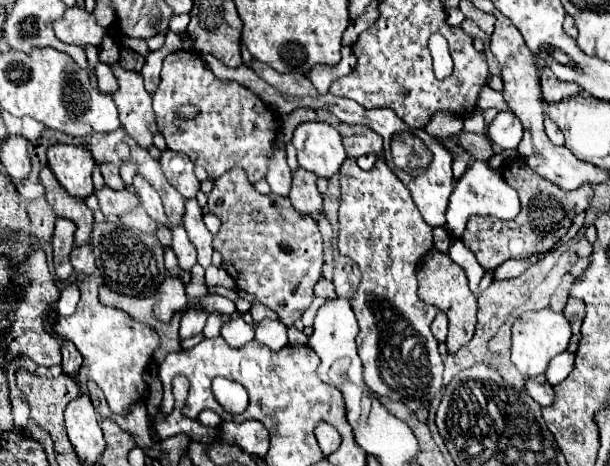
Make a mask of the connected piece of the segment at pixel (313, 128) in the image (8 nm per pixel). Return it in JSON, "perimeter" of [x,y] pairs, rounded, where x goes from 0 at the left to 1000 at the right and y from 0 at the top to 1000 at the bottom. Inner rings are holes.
{"perimeter":[[[538,262],[492,266],[479,305],[489,322],[489,352],[534,386],[554,373],[561,348],[570,339],[557,283]]]}

